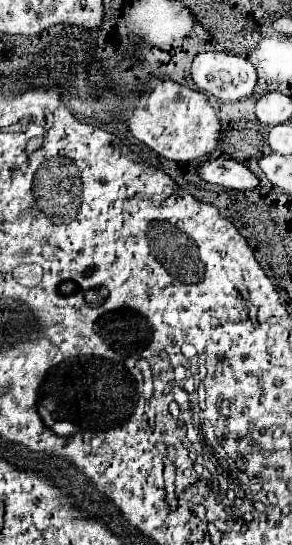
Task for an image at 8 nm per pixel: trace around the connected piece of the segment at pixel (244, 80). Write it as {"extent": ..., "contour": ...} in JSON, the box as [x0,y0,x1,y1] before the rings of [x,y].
{"extent":[191,51,257,103],"contour":[[[223,51],[199,53],[191,65],[191,77],[201,91],[207,91],[219,103],[233,103],[233,101],[239,101],[239,99],[251,95],[253,87],[257,83],[255,67],[249,61],[245,61],[243,57],[237,57],[237,55],[223,53]]]}

